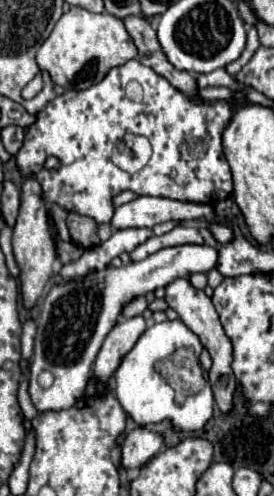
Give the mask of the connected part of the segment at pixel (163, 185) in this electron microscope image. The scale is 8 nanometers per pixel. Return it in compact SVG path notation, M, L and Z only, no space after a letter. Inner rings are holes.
M136 58L128 60L122 66L112 68L106 78L86 90L66 90L64 94L56 96L42 112L38 112L36 124L28 128L24 146L16 154L18 168L24 176L36 174L42 190L44 200L54 202L66 210L78 212L82 216L90 216L96 222L110 222L114 214L112 196L122 190L132 190L140 196L162 196L172 200L186 200L186 202L200 202L200 204L216 204L232 194L232 176L230 166L222 152L222 132L232 118L232 108L224 100L196 104L188 100L182 92L178 92L166 78L156 74L152 68L140 64ZM126 90L140 90L142 102L132 102L126 96ZM124 134L140 134L146 136L152 144L152 156L148 164L136 172L128 174L112 164L110 156L114 148L122 148ZM48 156L56 156L60 160L60 168L50 172L44 168L44 160Z

